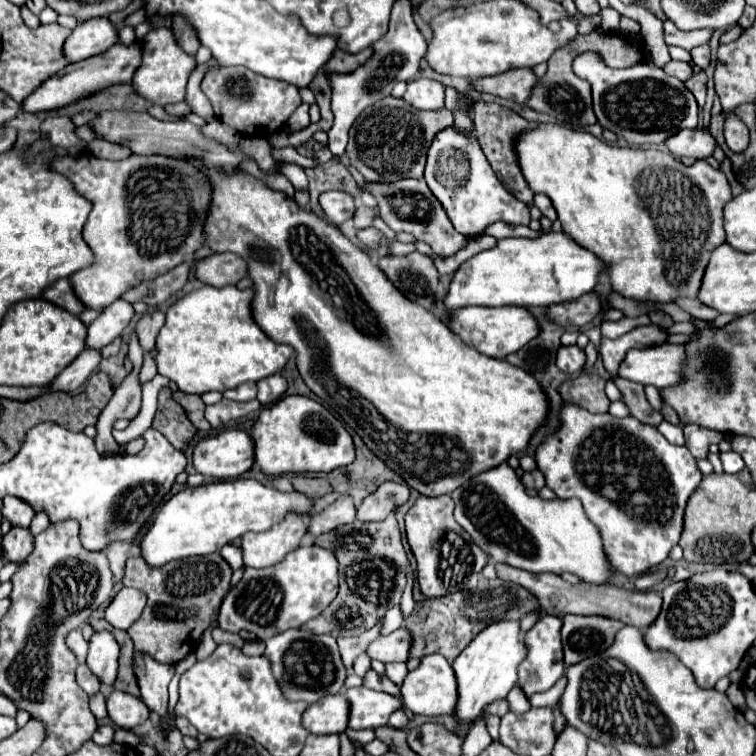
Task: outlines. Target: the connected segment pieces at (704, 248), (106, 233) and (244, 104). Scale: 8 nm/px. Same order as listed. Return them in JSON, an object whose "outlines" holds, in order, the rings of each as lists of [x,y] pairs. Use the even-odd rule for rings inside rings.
{"outlines":[[[[537,123],[525,131],[521,131],[515,137],[515,155],[521,167],[521,173],[527,181],[527,185],[531,187],[533,193],[545,193],[549,195],[549,199],[553,201],[561,227],[563,231],[575,239],[579,245],[583,245],[585,249],[593,251],[597,257],[601,257],[603,261],[609,263],[609,275],[611,275],[611,283],[613,289],[617,293],[621,293],[623,297],[633,297],[637,301],[655,301],[655,303],[669,303],[675,297],[695,297],[699,287],[701,287],[701,277],[703,271],[707,267],[709,255],[715,247],[719,247],[725,241],[725,231],[723,231],[723,205],[731,199],[731,189],[729,183],[725,179],[725,175],[719,169],[713,169],[707,161],[695,161],[691,167],[683,167],[683,163],[673,157],[671,153],[663,153],[659,149],[633,149],[633,147],[613,147],[603,143],[601,139],[597,139],[595,135],[587,133],[587,131],[579,131],[579,129],[571,129],[565,125],[557,125],[557,123]]],[[[85,149],[85,153],[79,153],[77,159],[65,157],[53,161],[53,169],[69,177],[77,191],[93,201],[93,209],[85,223],[85,243],[93,249],[95,261],[91,267],[71,275],[77,297],[89,309],[109,307],[121,293],[143,281],[153,281],[155,277],[165,275],[185,259],[193,257],[205,243],[205,215],[209,215],[209,203],[213,201],[213,185],[207,179],[205,169],[189,159],[167,155],[131,155],[123,161],[107,161]]],[[[221,65],[211,67],[203,77],[201,89],[211,101],[215,117],[219,117],[223,123],[229,123],[235,131],[245,135],[263,135],[263,133],[271,135],[283,129],[289,115],[301,105],[295,85],[261,77],[241,67],[221,67]]]]}

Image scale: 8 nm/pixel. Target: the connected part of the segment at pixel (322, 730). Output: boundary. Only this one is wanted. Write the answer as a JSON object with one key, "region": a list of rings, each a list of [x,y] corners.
{"region":[[[341,693],[323,697],[317,705],[309,705],[303,713],[301,723],[313,735],[329,735],[341,733],[347,729],[349,705]]]}

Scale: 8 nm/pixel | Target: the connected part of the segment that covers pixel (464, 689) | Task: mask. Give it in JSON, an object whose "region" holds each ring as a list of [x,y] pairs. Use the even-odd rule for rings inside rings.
{"region":[[[497,621],[493,625],[487,625],[485,631],[477,633],[477,637],[461,651],[461,655],[453,663],[453,671],[459,687],[455,719],[461,721],[463,727],[475,721],[485,705],[509,693],[509,689],[517,683],[517,667],[525,659],[525,651],[527,645],[523,641],[519,621]]]}

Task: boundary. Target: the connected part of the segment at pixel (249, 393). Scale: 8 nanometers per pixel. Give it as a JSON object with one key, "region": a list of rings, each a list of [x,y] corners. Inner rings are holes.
{"region":[[[245,383],[245,385],[239,385],[233,391],[223,393],[223,397],[235,399],[235,401],[251,401],[251,399],[255,399],[255,395],[257,395],[257,385],[255,383]]]}

